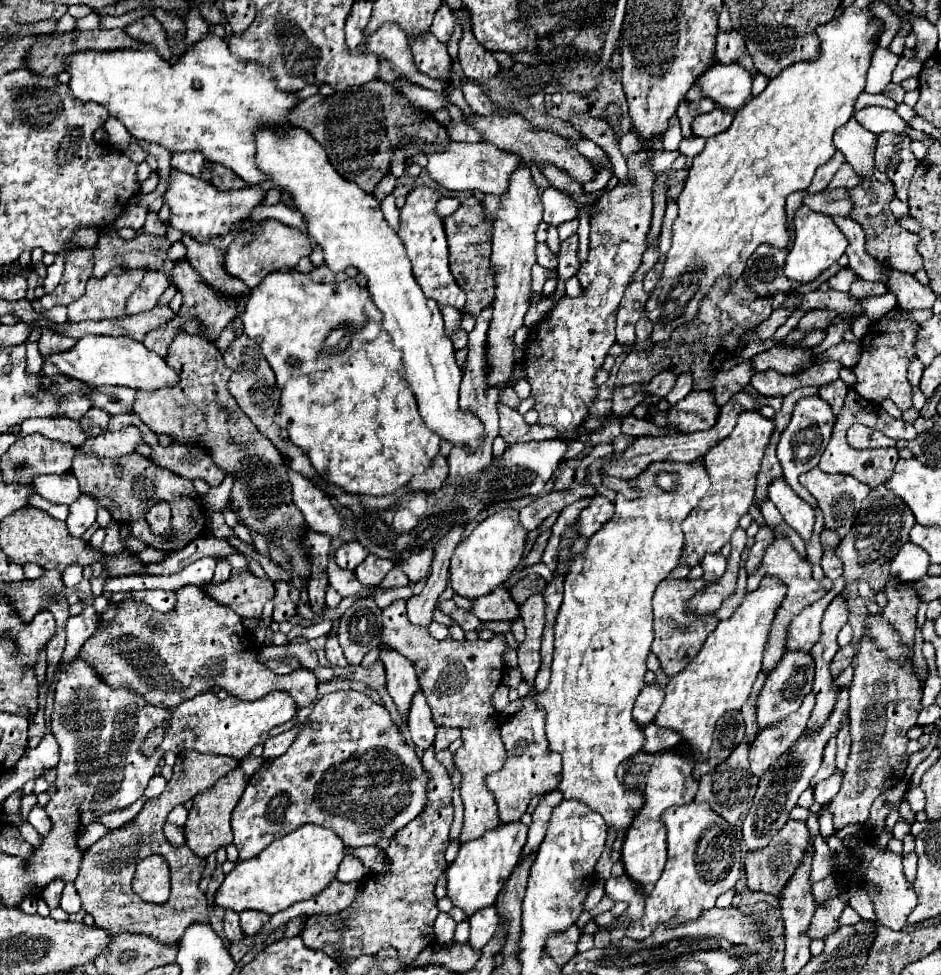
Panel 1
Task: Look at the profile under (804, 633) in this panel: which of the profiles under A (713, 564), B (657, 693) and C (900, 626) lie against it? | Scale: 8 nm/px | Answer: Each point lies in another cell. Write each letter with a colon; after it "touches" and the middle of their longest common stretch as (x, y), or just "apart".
A: apart
B: apart
C: apart

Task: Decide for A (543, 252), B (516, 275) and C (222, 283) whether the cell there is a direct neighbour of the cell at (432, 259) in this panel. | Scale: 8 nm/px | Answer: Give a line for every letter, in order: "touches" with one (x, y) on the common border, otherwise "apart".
A: apart
B: apart
C: apart

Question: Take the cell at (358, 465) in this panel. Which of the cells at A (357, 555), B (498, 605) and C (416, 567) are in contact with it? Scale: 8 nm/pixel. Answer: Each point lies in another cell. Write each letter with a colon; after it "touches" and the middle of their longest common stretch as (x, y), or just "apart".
A: apart
B: apart
C: apart

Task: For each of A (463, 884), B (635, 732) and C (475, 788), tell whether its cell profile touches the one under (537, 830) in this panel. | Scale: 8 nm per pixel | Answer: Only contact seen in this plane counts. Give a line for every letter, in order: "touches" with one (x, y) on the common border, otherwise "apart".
A: touches (523, 845)
B: touches (560, 794)
C: apart

